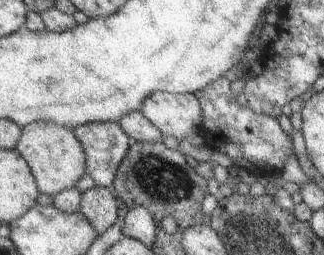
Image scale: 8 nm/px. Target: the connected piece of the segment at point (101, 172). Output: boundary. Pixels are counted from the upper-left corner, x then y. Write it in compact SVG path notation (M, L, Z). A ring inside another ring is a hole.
M115 122L85 123L77 126L72 132L77 142L81 144L81 148L83 148L85 174L93 180L93 186L111 188L115 170L121 163L121 158L125 156L125 152L129 150L132 141L123 133L119 124Z

